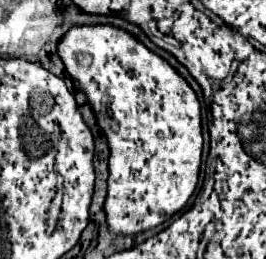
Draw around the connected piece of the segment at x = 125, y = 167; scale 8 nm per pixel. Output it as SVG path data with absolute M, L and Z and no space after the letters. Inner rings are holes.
M109 25L73 27L59 41L59 57L67 73L81 83L97 123L109 141L109 193L105 201L109 229L121 235L135 235L163 225L185 207L199 179L203 135L201 105L195 91L167 61L151 53L129 33Z

